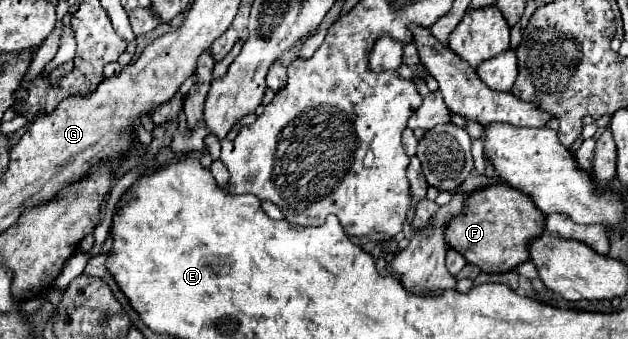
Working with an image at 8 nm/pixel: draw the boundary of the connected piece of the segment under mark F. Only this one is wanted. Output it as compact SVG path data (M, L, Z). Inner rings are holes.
M495 183L473 191L465 199L465 209L445 225L445 241L461 253L467 263L477 265L483 273L507 273L529 259L529 241L543 231L545 215L521 191Z

